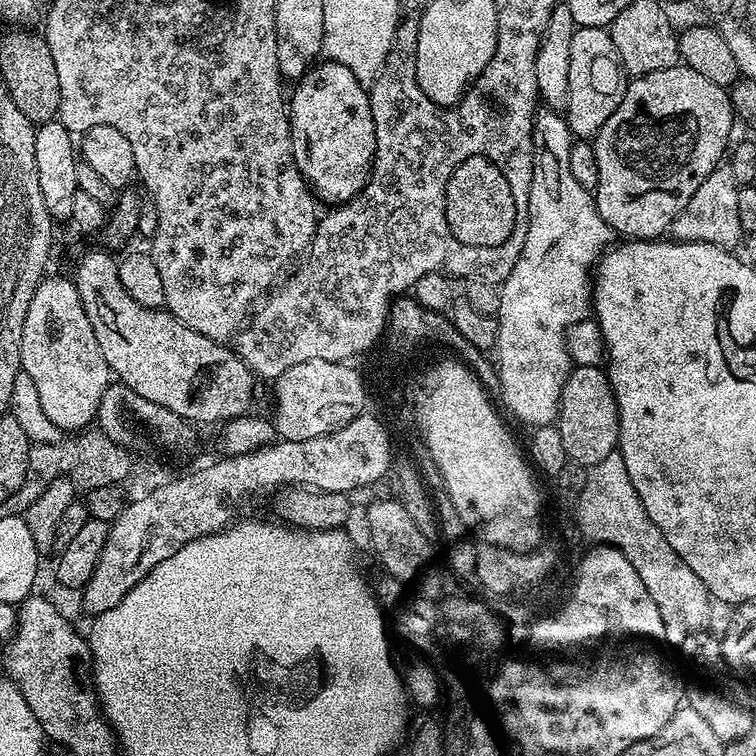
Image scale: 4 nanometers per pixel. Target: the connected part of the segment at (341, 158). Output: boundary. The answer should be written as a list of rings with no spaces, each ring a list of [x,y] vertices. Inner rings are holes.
[[[325,59],[324,64],[321,62],[313,63],[307,72],[299,79],[295,81],[292,96],[290,92],[290,123],[292,126],[292,149],[294,150],[294,158],[296,159],[296,165],[298,170],[308,181],[309,185],[318,193],[320,191],[319,199],[325,200],[325,205],[335,206],[337,204],[343,204],[352,199],[357,192],[363,188],[365,181],[369,175],[369,167],[372,163],[372,156],[375,154],[375,134],[374,134],[374,118],[372,117],[372,107],[368,101],[368,92],[365,85],[358,78],[354,78],[354,74],[350,74],[350,70],[346,70],[346,66],[342,66],[338,62]]]

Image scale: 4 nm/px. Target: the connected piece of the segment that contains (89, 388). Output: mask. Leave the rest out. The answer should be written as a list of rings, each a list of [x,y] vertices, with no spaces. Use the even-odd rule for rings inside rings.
[[[56,276],[40,281],[30,310],[26,310],[26,322],[20,343],[20,367],[23,375],[34,381],[38,390],[38,402],[54,426],[61,430],[84,430],[97,419],[105,403],[104,391],[108,388],[110,373],[102,350],[98,350],[98,338],[94,338],[94,326],[82,306],[75,283]]]

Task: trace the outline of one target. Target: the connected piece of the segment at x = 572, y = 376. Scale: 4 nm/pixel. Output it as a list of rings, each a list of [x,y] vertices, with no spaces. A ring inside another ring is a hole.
[[[576,364],[566,378],[558,409],[558,427],[565,457],[583,466],[598,463],[617,447],[619,426],[620,408],[616,405],[616,395],[608,381],[607,371],[600,366]]]

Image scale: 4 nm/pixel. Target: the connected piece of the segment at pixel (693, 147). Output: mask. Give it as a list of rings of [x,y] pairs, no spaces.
[[[677,66],[635,77],[625,87],[618,110],[606,118],[594,137],[598,158],[598,187],[594,190],[594,199],[598,214],[612,227],[613,233],[629,240],[663,237],[686,202],[694,198],[694,190],[706,182],[715,168],[721,167],[733,139],[732,120],[734,109],[729,89],[710,82],[710,78],[702,78],[698,70]]]

